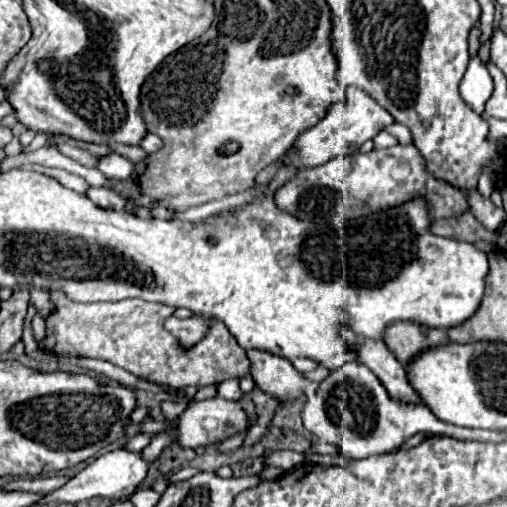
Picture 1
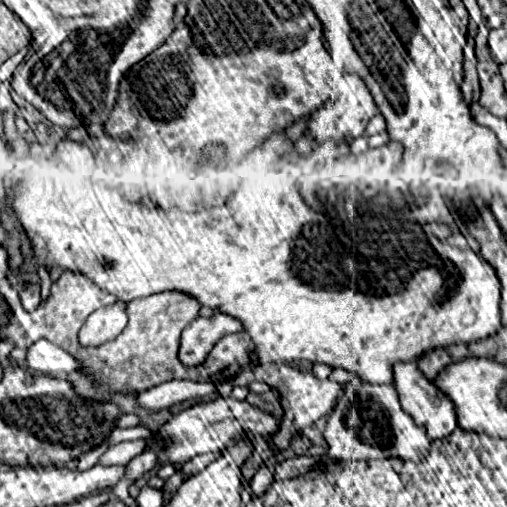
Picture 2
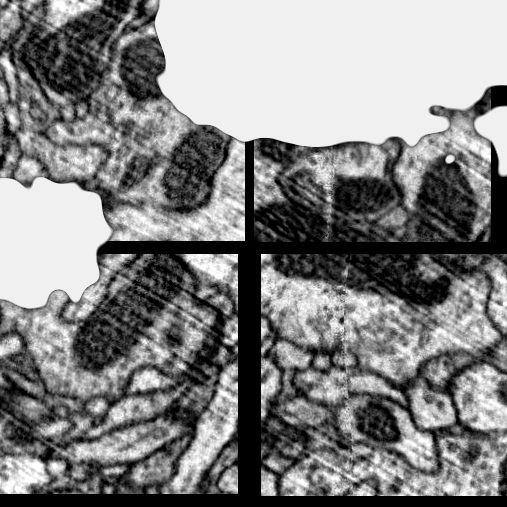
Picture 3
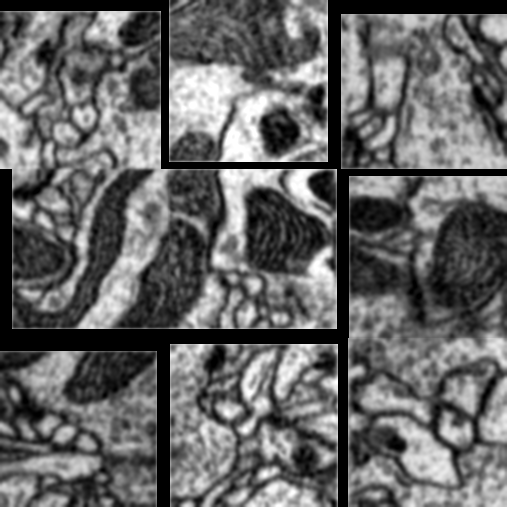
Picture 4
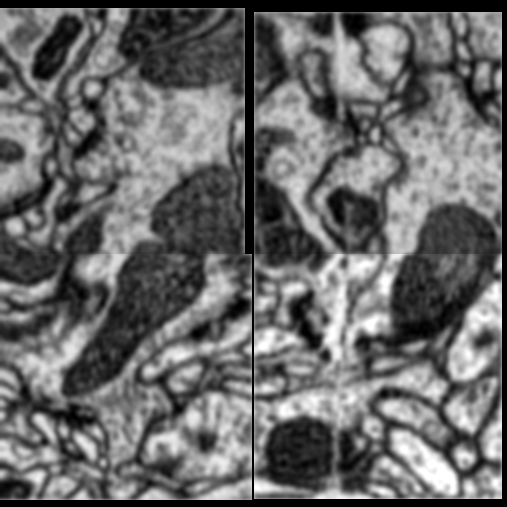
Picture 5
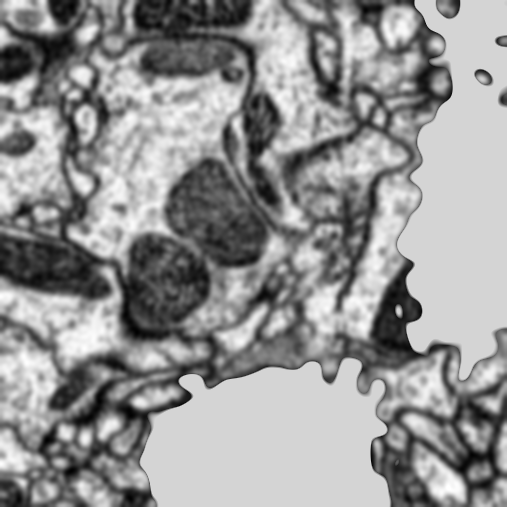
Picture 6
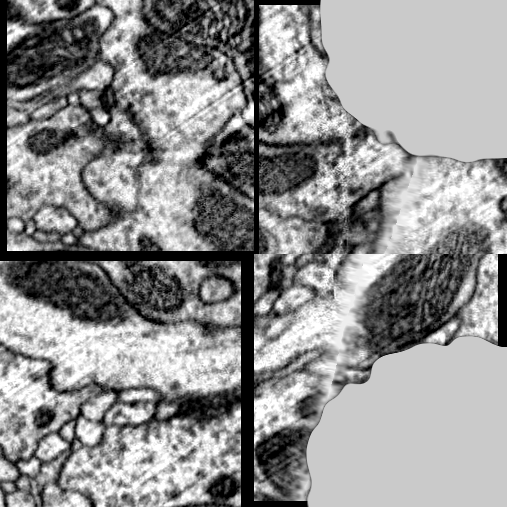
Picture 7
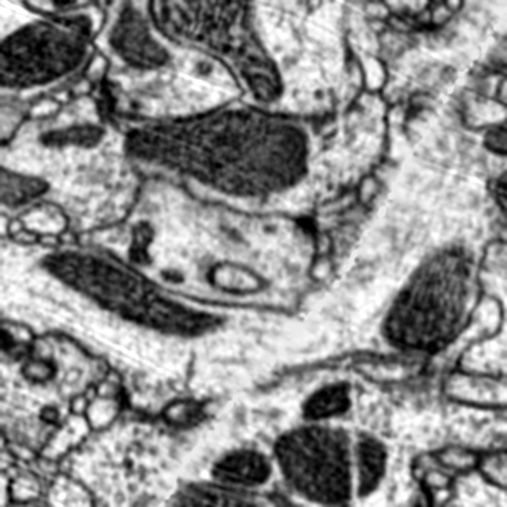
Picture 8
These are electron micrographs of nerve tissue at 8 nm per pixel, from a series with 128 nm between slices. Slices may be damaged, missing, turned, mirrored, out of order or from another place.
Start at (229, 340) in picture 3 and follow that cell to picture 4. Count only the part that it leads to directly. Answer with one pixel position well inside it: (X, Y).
(246, 316)

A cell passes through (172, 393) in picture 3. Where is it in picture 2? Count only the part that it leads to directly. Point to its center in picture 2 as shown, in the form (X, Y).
(86, 463)

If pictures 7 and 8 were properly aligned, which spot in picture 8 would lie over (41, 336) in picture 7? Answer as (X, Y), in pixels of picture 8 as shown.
(47, 318)

